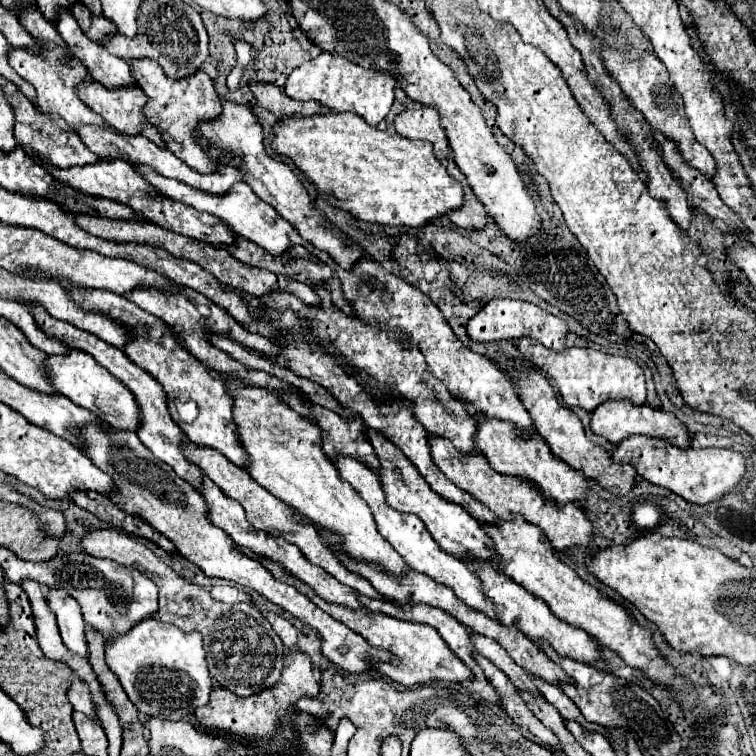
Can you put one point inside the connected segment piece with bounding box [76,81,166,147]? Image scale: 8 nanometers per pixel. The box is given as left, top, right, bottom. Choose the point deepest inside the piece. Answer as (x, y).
(122, 109)

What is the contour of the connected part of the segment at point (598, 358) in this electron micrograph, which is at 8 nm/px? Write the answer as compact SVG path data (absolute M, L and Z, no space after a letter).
M530 337L518 339L516 347L520 355L524 357L524 361L530 361L536 369L540 369L544 375L548 375L558 385L564 403L568 403L570 407L580 407L590 413L594 407L610 399L628 399L634 405L646 403L644 373L640 365L636 365L628 357L606 355L606 353L600 353L588 347L570 347L558 353L558 351L542 347L542 343Z

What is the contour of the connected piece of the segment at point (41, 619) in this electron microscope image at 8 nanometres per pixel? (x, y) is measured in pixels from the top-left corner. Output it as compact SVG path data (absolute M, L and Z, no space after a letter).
M24 579L24 583L20 585L24 589L24 593L30 599L32 605L32 613L34 613L34 623L36 623L36 639L40 647L64 647L60 633L58 633L58 625L56 625L56 617L52 615L44 591L36 581Z

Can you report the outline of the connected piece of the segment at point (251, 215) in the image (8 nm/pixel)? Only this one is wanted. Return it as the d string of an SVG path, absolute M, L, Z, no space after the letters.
M130 163L144 179L148 179L148 183L152 183L152 187L156 187L156 191L160 191L162 195L168 195L170 199L176 199L180 203L188 203L190 207L198 209L198 211L206 211L210 215L216 215L218 219L222 219L234 233L250 239L252 243L260 245L262 249L266 249L270 255L280 255L284 251L288 251L290 247L290 239L288 233L294 229L286 219L282 219L274 207L270 207L268 203L264 203L262 199L256 197L256 193L246 185L246 183L236 183L236 187L232 187L232 191L228 191L228 195L204 195L204 191L196 191L196 187L188 187L186 183L174 181L174 179L164 179L162 175L156 175L156 171L152 171L150 167L136 167L136 163Z

